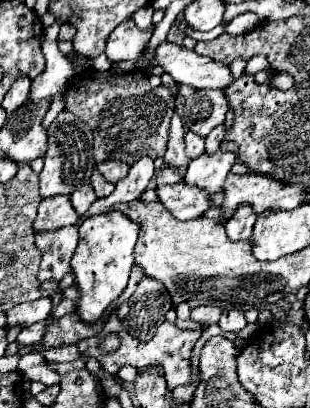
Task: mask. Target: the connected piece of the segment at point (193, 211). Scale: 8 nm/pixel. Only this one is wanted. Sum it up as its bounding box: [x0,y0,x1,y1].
[156,182,212,220]

